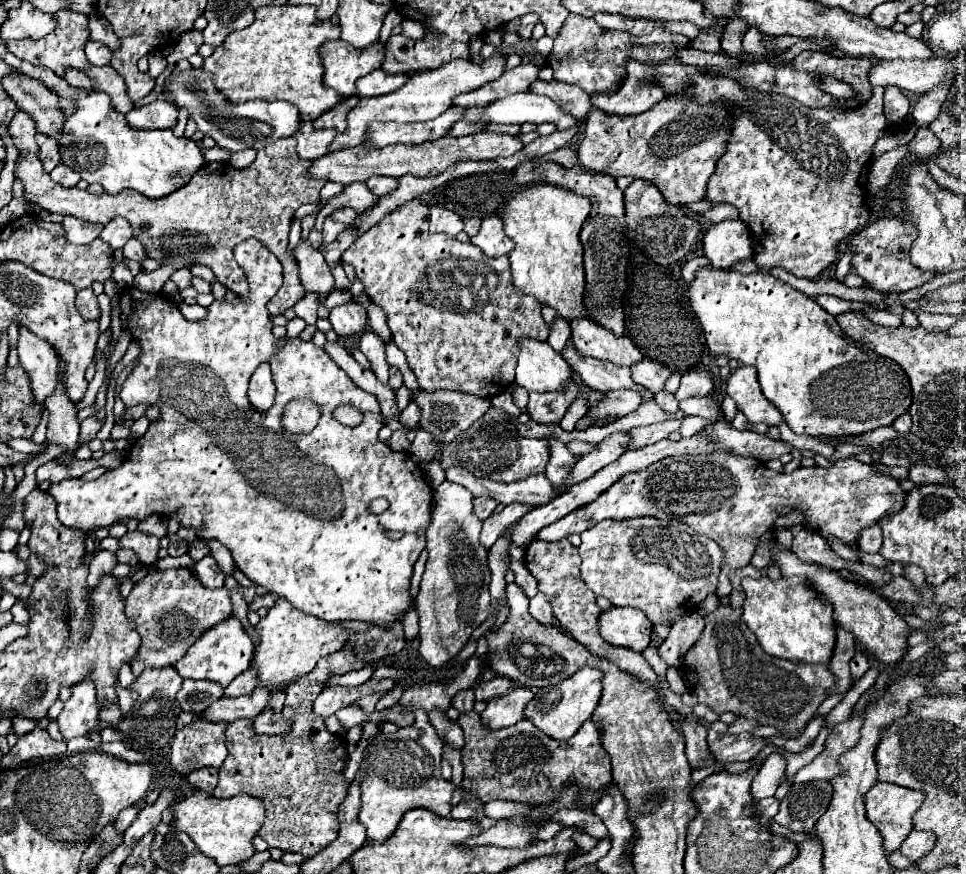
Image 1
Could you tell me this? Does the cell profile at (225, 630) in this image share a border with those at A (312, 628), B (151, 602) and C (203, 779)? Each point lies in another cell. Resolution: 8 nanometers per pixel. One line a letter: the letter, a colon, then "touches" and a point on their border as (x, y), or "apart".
A: touches (253, 655)
B: touches (201, 636)
C: apart

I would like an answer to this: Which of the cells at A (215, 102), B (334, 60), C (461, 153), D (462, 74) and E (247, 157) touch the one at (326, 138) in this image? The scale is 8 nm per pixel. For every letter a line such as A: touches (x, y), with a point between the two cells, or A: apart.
A: touches (299, 129)
B: apart
C: touches (321, 156)
D: touches (331, 142)
E: apart

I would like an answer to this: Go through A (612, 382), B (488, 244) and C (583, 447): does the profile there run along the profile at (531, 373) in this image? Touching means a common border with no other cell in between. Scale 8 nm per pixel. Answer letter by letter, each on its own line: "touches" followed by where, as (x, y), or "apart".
A: touches (566, 361)
B: apart
C: apart

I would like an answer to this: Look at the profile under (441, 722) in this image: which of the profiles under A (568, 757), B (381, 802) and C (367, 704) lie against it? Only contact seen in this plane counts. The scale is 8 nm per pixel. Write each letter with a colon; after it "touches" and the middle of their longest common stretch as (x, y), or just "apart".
A: touches (463, 733)
B: touches (434, 728)
C: apart

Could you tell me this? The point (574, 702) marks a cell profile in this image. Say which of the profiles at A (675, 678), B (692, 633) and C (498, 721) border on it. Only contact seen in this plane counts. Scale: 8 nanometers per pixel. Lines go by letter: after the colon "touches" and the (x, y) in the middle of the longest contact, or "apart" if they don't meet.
A: apart
B: apart
C: touches (527, 706)

